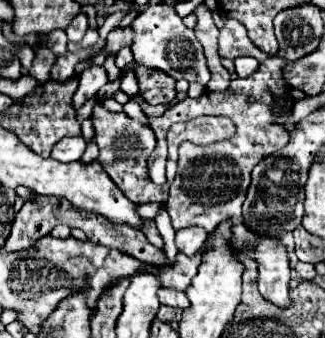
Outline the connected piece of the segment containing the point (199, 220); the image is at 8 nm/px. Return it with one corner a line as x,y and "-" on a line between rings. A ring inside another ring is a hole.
273,55
273,57
265,59
253,75
249,75
245,79
241,79
241,77
231,79
231,83
225,91
221,91
221,93
207,91
197,99
187,97
185,101
171,105
161,117
151,119
151,127
155,129
155,135
157,135
157,145
148,160
148,173
149,177
153,179
153,183
156,184
166,182
168,158
166,137
169,127
173,123
195,119
199,115
221,113
221,115
231,117
239,129
231,139
207,145
205,159
193,159
191,163
185,163
179,167
181,171
177,171
177,177
171,183
171,191
169,191
169,199
167,199
167,211
169,211
175,231
193,227
193,225
213,231
221,221
241,217
241,205
245,201
245,193
247,193
247,187
251,181
251,169
265,155
279,151
289,141
287,129
283,125
275,123
275,119
285,115
287,111
291,111
291,105
293,105
293,95
283,79
283,59
-
247,97
253,97
253,103
247,103
-
277,97
283,99
283,107
277,105

